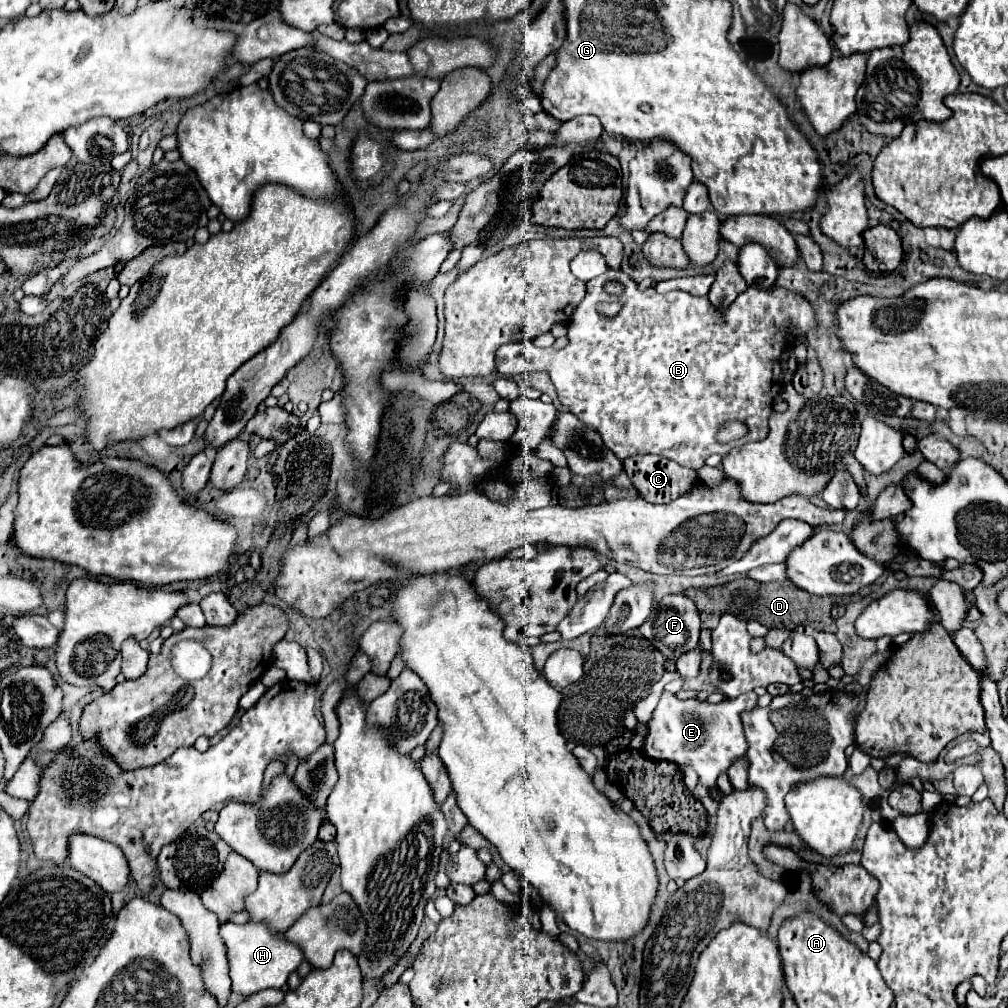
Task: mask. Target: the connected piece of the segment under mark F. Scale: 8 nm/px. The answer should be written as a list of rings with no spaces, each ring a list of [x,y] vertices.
[[[666,595],[650,613],[650,617],[640,625],[640,633],[666,657],[666,659],[678,659],[682,653],[698,647],[698,635],[700,635],[700,615],[692,599],[686,595]]]

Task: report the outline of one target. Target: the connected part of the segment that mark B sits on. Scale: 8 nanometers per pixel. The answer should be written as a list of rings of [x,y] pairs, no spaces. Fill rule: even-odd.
[[[608,267],[606,273],[588,281],[586,299],[574,309],[572,321],[568,325],[566,347],[560,351],[554,350],[554,355],[544,357],[542,369],[550,373],[560,403],[568,405],[584,425],[596,429],[606,447],[614,451],[622,461],[632,455],[654,453],[672,459],[682,467],[698,471],[712,453],[726,455],[734,447],[740,447],[748,441],[760,441],[768,435],[768,417],[770,413],[774,413],[774,363],[794,341],[790,339],[794,337],[794,329],[808,333],[816,327],[818,321],[810,301],[782,287],[774,287],[772,291],[748,287],[722,315],[706,295],[694,297],[692,293],[682,291],[658,295],[654,287],[640,291],[638,283],[630,275]],[[606,281],[622,283],[626,287],[624,295],[608,295],[604,291]],[[602,295],[608,295],[610,303],[622,303],[618,315],[606,317],[598,313],[596,305],[604,299]],[[734,419],[744,421],[750,427],[748,435],[720,445],[716,441],[718,431],[724,427],[724,423]]]

